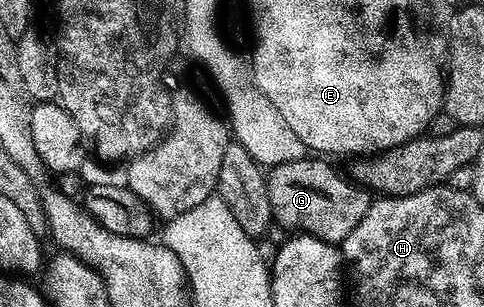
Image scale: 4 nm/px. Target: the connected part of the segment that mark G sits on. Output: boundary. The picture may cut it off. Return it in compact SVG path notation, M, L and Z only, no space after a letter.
M306 155L301 161L274 165L267 170L266 182L272 221L300 235L343 243L350 231L358 227L362 215L366 215L370 197L361 186L353 183L347 176L339 177L324 161L327 160Z

